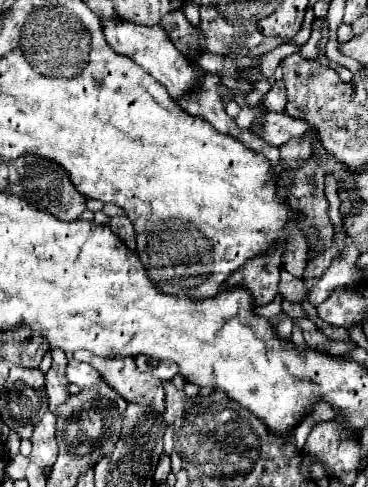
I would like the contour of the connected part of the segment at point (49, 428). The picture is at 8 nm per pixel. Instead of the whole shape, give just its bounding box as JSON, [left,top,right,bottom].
[31,412,57,468]

